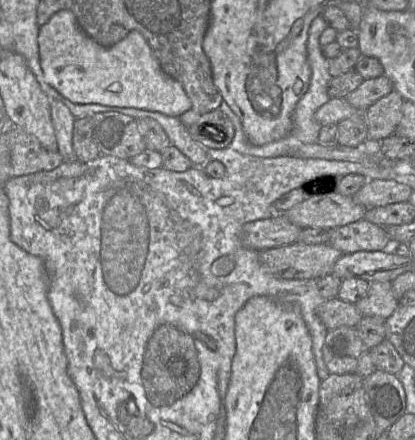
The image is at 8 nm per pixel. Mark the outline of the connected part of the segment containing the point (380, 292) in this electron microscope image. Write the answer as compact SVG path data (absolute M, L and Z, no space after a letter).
M391 281L369 282L367 294L355 305L364 316L389 318L399 306L393 294Z

